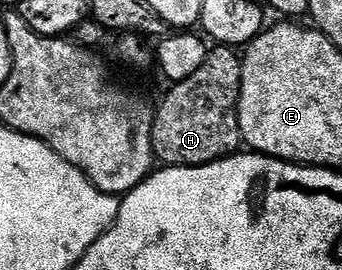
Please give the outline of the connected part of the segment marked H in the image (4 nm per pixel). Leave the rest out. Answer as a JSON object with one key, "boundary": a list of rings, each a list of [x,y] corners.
{"boundary":[[[212,47],[209,48],[206,55],[206,63],[202,63],[202,67],[198,67],[198,71],[194,71],[194,75],[190,75],[190,79],[182,79],[175,82],[171,86],[172,89],[157,104],[154,109],[152,118],[152,151],[155,160],[164,167],[179,167],[181,165],[209,165],[211,161],[220,161],[223,157],[233,156],[241,148],[242,138],[240,135],[240,116],[238,115],[238,107],[240,106],[240,84],[242,83],[242,57],[235,48],[232,47]]]}

